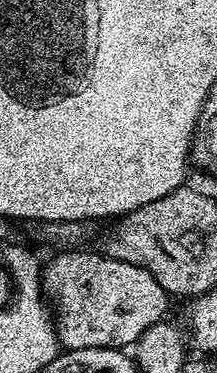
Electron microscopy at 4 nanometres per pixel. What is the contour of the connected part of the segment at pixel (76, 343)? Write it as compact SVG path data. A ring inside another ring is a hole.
M79 247L55 252L41 270L42 292L52 306L59 346L63 350L133 346L148 327L167 316L168 295L144 267L112 259L102 251L86 251Z

